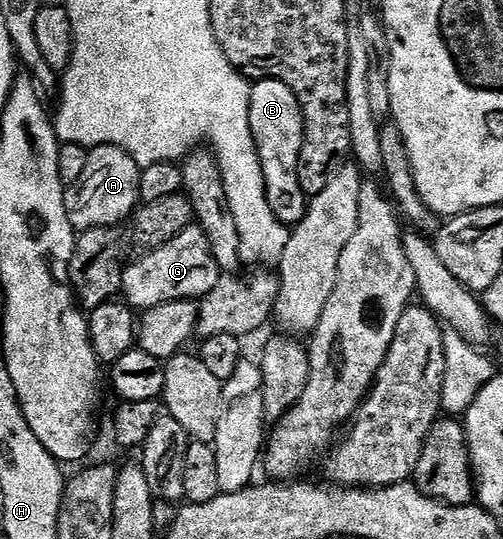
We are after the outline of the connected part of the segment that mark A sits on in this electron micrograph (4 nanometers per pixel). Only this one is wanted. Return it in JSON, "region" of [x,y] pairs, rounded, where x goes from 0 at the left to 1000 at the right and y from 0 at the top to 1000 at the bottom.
{"region":[[[187,271],[177,276],[171,312],[163,327],[147,334],[127,354],[127,377],[131,378],[131,401],[139,401],[139,416],[145,427],[177,427],[179,423],[203,423],[205,419],[237,421],[239,412],[252,414],[260,406],[262,391],[278,375],[278,319],[282,310],[268,301],[256,286],[233,271]]]}

